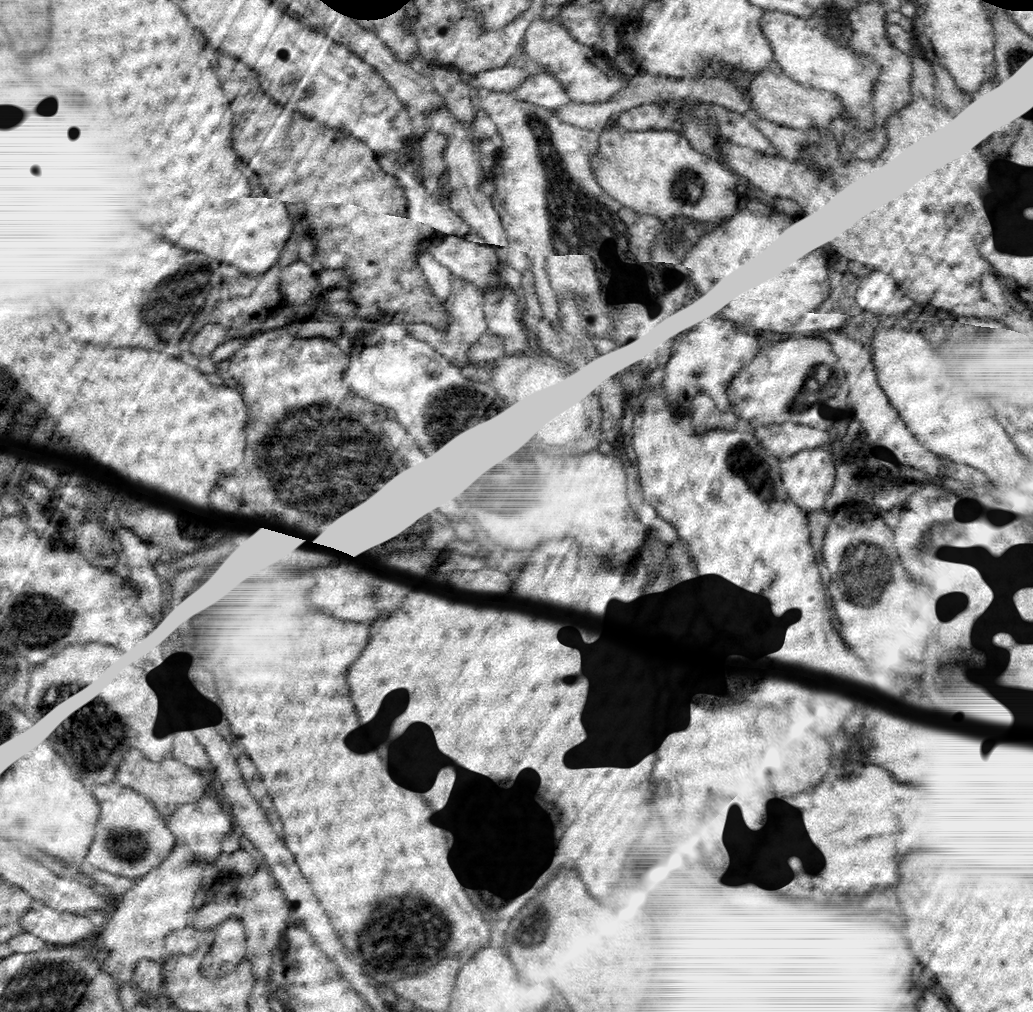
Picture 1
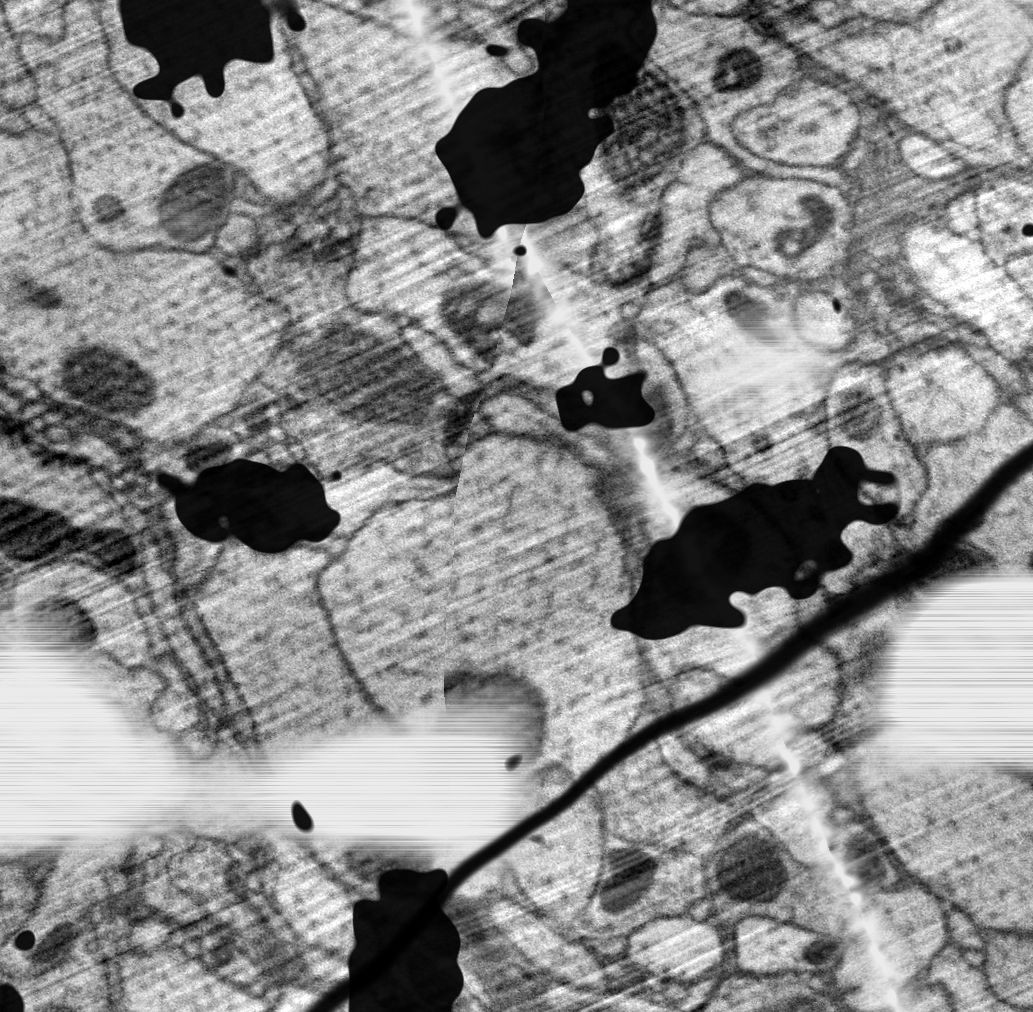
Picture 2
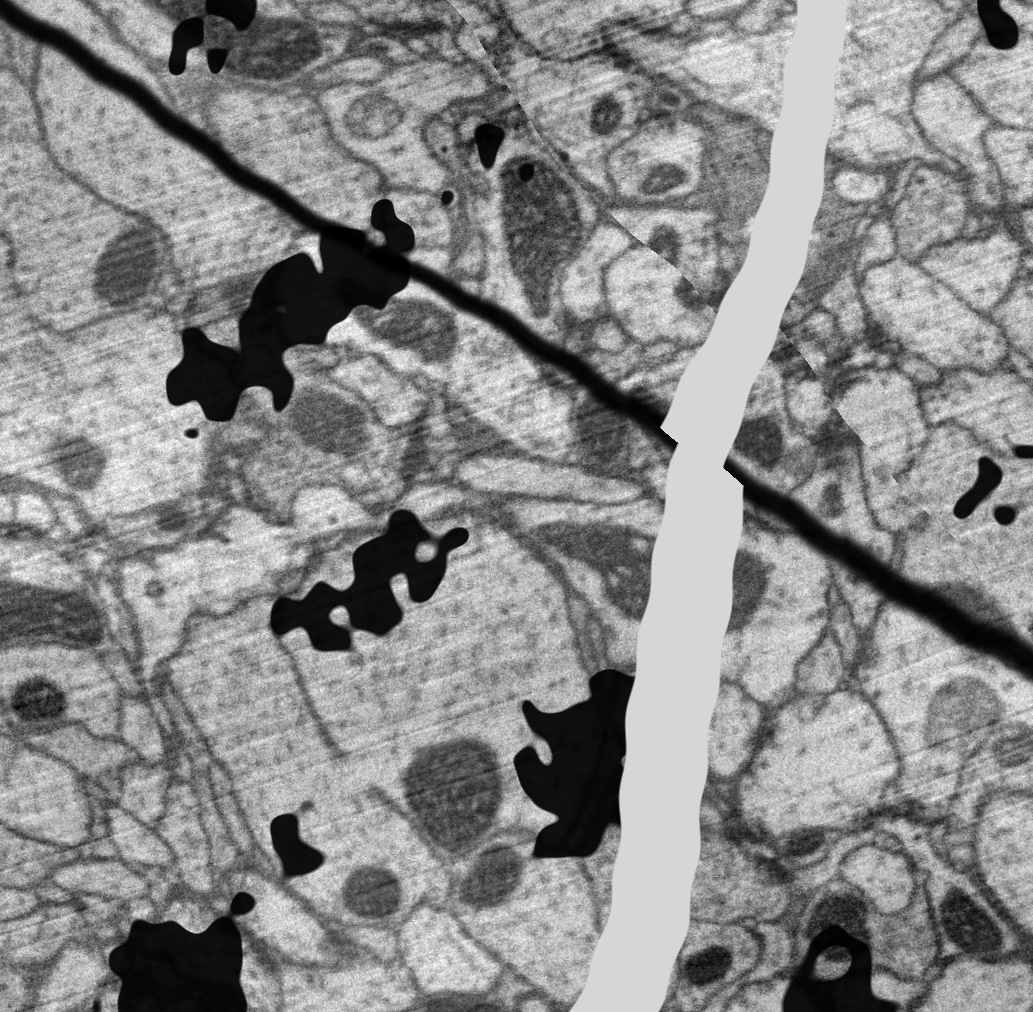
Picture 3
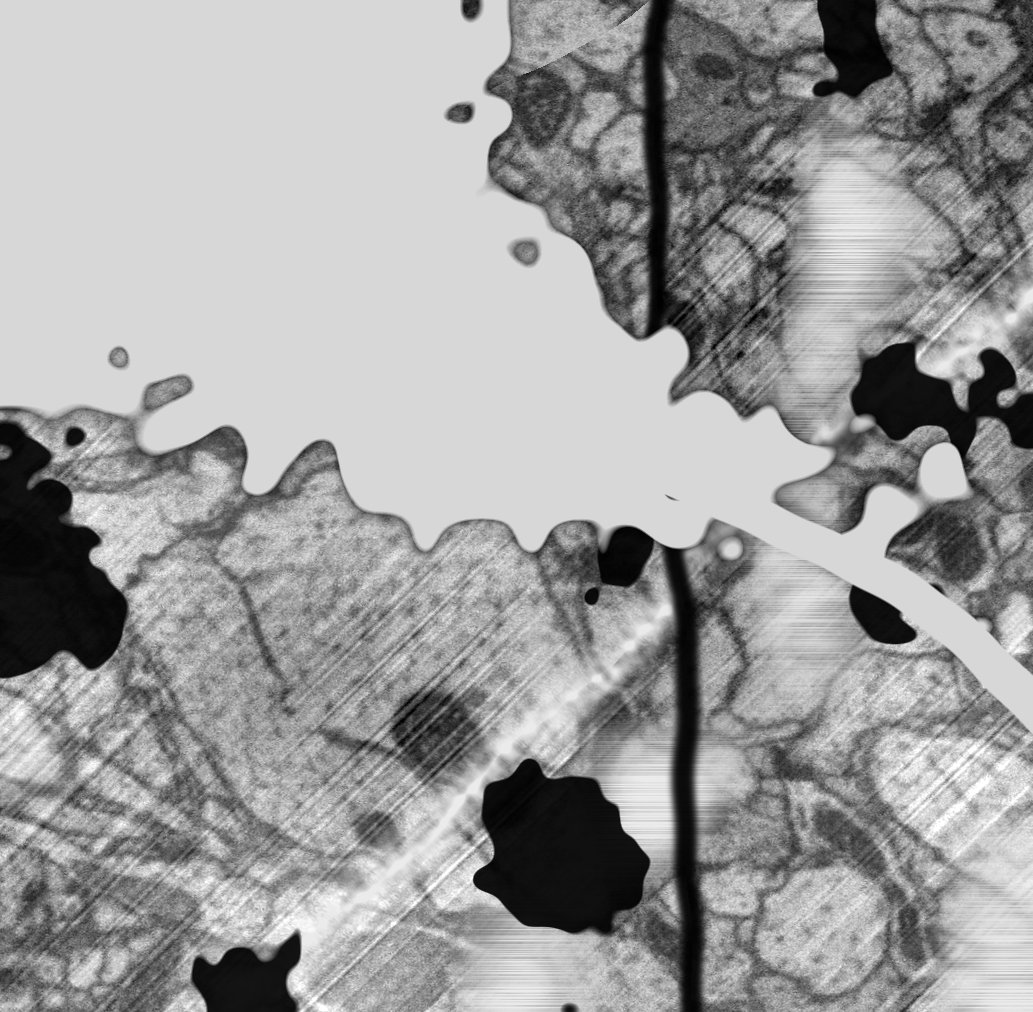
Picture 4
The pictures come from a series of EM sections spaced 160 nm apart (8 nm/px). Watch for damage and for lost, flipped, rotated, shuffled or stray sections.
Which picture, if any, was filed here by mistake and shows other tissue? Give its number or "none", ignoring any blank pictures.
none

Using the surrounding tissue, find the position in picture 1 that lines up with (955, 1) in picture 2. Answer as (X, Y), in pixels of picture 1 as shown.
(900, 123)

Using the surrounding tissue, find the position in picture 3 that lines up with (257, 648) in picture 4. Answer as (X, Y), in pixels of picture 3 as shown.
(297, 719)

